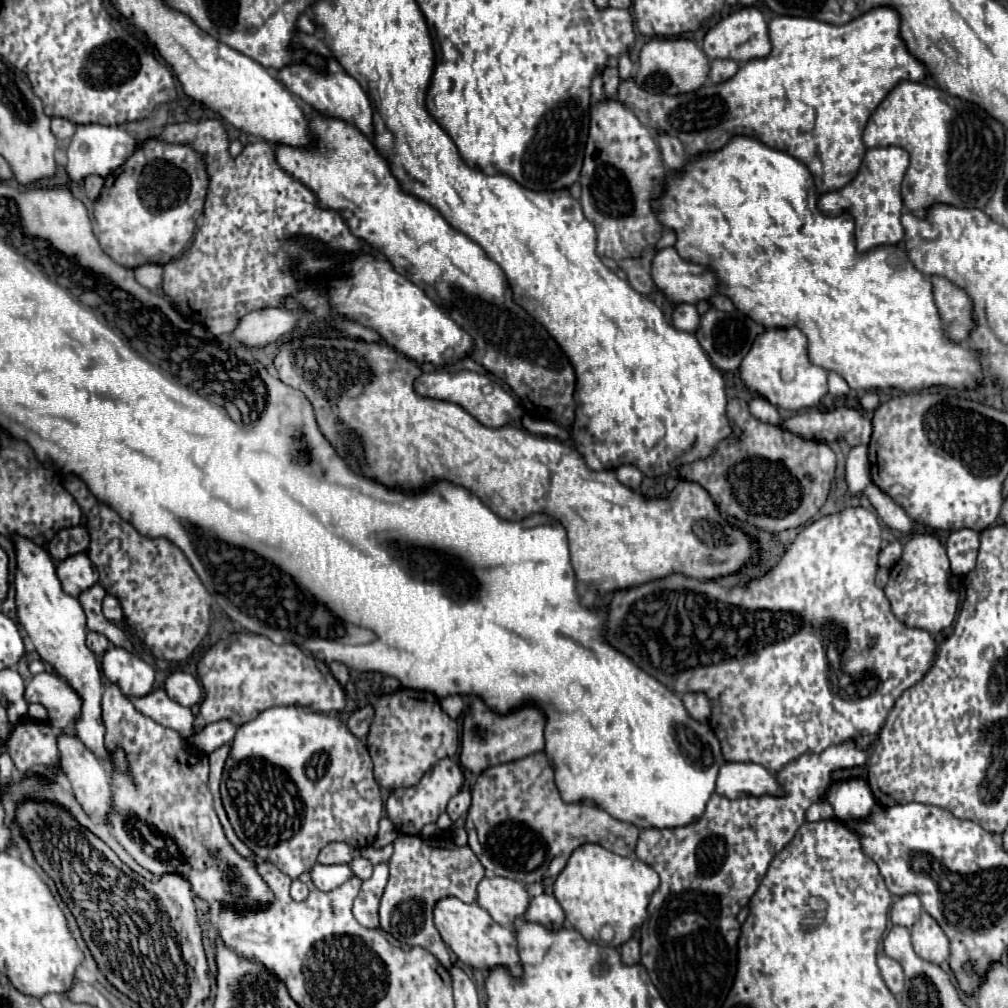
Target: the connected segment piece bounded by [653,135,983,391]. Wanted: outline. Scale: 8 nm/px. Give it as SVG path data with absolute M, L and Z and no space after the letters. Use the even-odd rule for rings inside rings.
M743 135L733 137L721 151L705 153L699 159L691 159L683 173L675 175L671 171L667 191L661 195L659 201L653 203L653 207L659 211L659 221L665 227L675 229L677 253L687 261L713 267L719 277L719 285L721 285L719 289L723 291L723 295L727 295L737 305L739 311L743 311L745 315L749 315L751 319L755 319L755 323L759 323L763 327L797 327L797 329L801 329L809 339L811 363L815 363L827 371L839 373L849 383L851 389L867 391L867 389L893 387L893 389L901 389L901 391L923 391L923 389L931 389L931 387L949 387L949 389L961 391L961 389L977 389L979 387L979 383L983 379L981 351L969 349L963 343L955 343L945 337L943 323L941 323L941 317L939 317L939 311L937 311L937 305L933 299L931 277L917 271L913 267L913 263L909 261L907 253L903 249L899 249L897 245L879 245L871 251L859 253L855 247L853 217L847 213L837 215L837 217L829 217L817 209L817 193L815 193L811 173L795 157L791 157L783 151L775 151L751 137L743 137Z

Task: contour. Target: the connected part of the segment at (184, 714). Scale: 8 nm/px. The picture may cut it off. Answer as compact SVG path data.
M155 689L155 691L151 691L151 695L131 699L131 703L135 705L135 709L139 713L151 717L159 725L171 727L171 729L179 731L183 737L191 737L191 727L193 727L195 715L191 713L191 709L171 701L163 689Z

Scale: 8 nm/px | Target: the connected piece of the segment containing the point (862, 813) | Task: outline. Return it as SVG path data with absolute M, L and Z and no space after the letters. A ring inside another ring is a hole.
M851 779L845 783L835 783L827 791L827 801L835 809L835 817L841 821L857 821L863 823L875 805L873 793L867 781Z

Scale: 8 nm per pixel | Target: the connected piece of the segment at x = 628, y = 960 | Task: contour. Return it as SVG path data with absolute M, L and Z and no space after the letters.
M629 939L627 943L621 945L621 957L625 965L635 965L639 963L639 941L637 939Z

